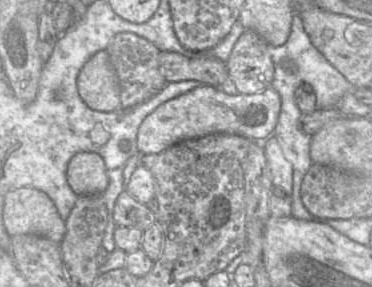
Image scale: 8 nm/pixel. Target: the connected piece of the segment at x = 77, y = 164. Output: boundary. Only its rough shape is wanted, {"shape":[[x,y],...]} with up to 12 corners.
{"shape":[[76,153],[67,181],[78,196],[102,195],[109,185],[103,158]]}

